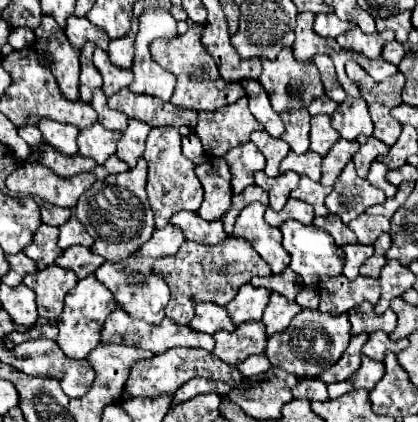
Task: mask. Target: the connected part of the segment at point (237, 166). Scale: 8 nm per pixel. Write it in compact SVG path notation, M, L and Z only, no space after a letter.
M247 142L239 148L231 148L227 156L223 156L231 170L231 188L233 194L243 192L247 186L253 184L253 174L265 168L265 156L253 142Z

